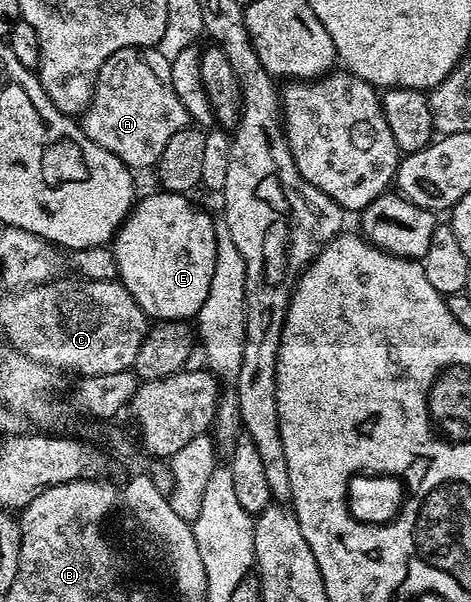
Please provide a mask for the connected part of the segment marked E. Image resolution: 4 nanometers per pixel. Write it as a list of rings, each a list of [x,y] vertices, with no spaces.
[[[157,191],[158,193],[150,193],[146,198],[139,200],[131,209],[130,213],[122,222],[118,232],[114,235],[112,242],[112,252],[116,259],[116,267],[118,268],[117,280],[122,282],[128,292],[132,295],[132,299],[136,299],[136,303],[146,312],[147,318],[156,318],[159,322],[181,321],[189,322],[191,319],[197,318],[200,307],[204,307],[204,299],[208,299],[208,287],[212,287],[212,270],[216,267],[216,231],[214,230],[215,218],[209,217],[202,209],[197,209],[190,202],[189,196],[181,193],[168,193],[165,191]]]

